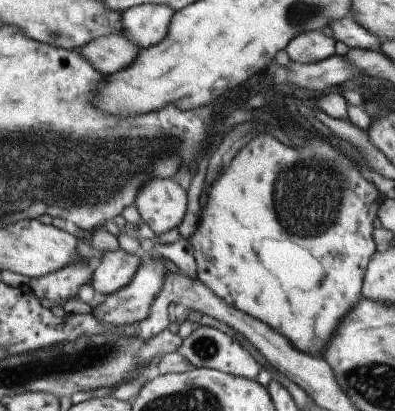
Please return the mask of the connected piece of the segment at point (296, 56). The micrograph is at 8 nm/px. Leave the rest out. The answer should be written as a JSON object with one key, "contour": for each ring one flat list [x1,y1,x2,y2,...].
{"contour":[[312,31,312,33,306,33,306,41,304,41,304,33,294,37,286,45,285,50,286,53,290,53,291,61,318,63,318,61,328,59,336,53,336,42,322,31]]}

